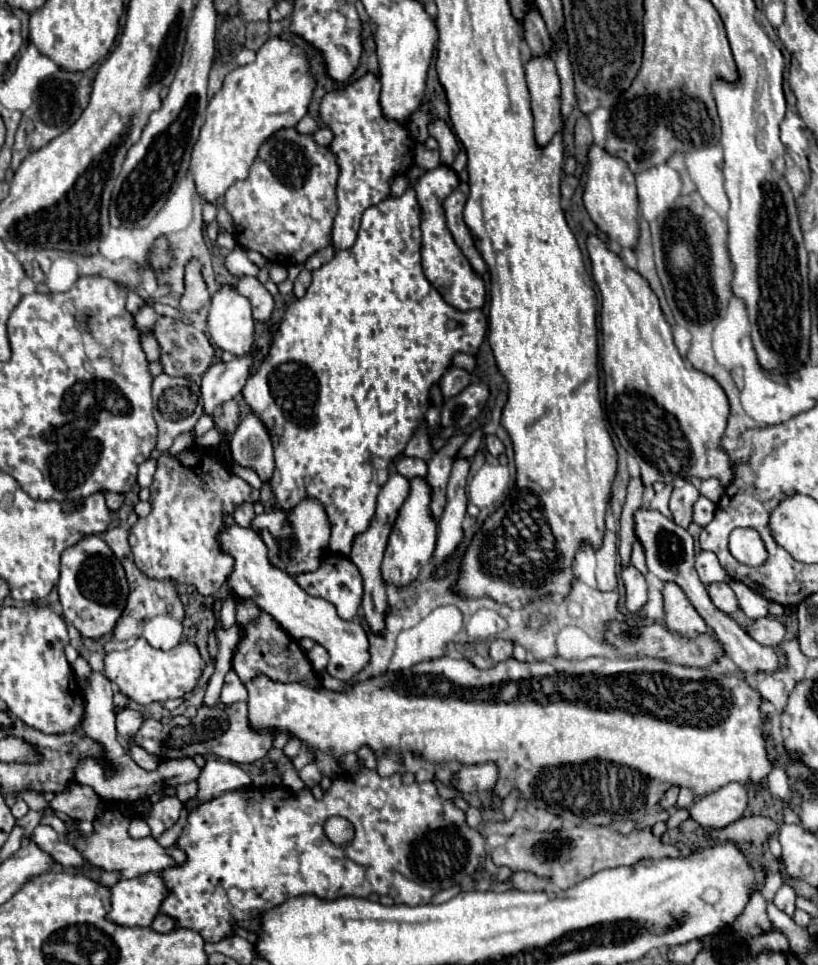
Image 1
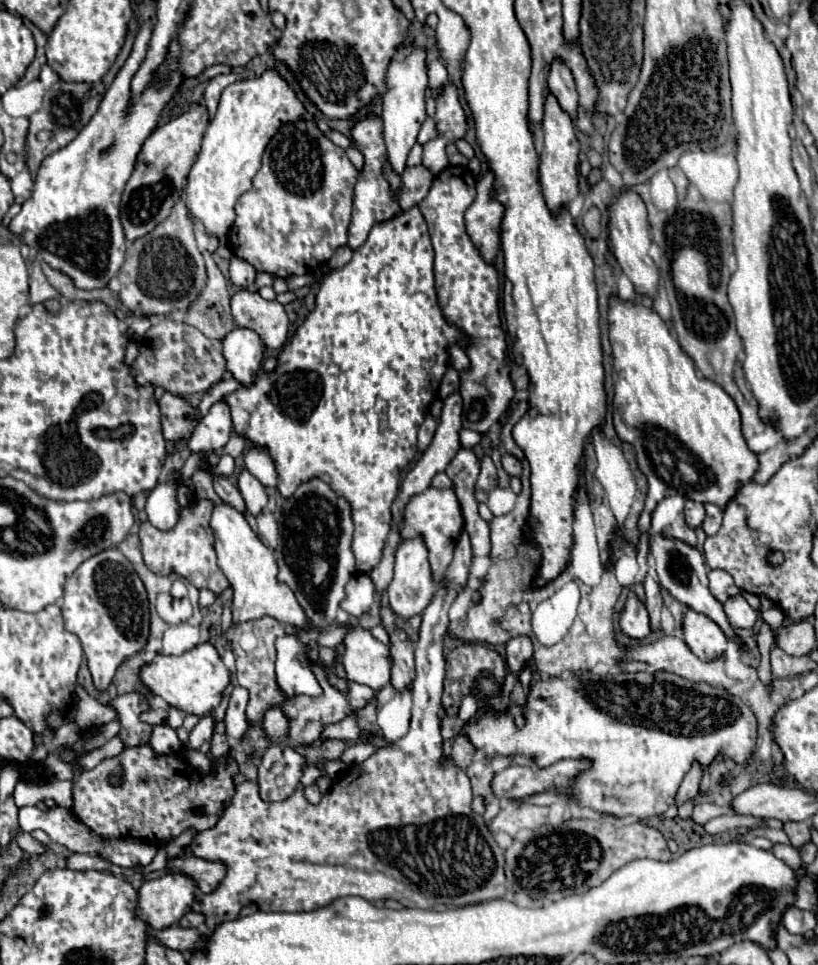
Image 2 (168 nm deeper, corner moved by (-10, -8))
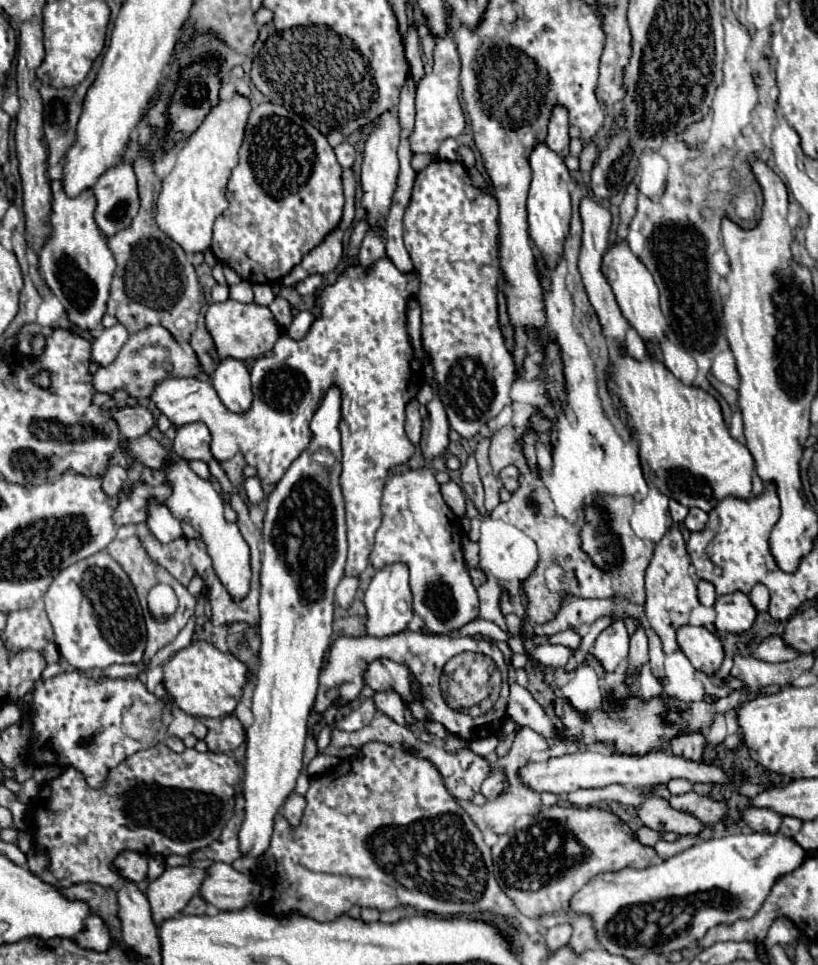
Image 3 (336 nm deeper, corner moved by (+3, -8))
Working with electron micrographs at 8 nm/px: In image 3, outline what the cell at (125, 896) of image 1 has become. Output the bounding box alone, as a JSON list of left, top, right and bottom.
[145,867,205,925]

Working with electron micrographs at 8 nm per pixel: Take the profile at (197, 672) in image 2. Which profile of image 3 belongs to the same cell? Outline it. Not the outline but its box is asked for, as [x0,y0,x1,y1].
[163,641,247,719]

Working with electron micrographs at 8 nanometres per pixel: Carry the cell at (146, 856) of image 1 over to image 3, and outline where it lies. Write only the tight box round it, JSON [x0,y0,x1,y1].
[199,863,261,911]

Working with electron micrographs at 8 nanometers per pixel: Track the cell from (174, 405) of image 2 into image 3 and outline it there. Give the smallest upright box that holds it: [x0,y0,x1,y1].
[111,405,155,439]

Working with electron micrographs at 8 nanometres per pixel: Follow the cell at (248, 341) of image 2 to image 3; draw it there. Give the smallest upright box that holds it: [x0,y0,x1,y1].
[213,357,253,413]

